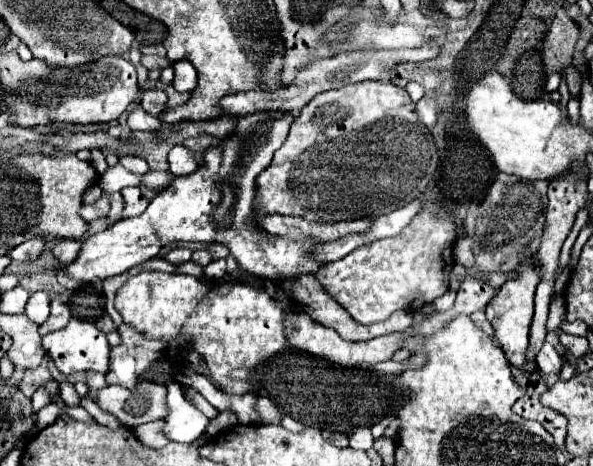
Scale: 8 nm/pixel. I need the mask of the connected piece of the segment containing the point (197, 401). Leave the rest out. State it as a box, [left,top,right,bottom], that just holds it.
[190,390,220,418]

